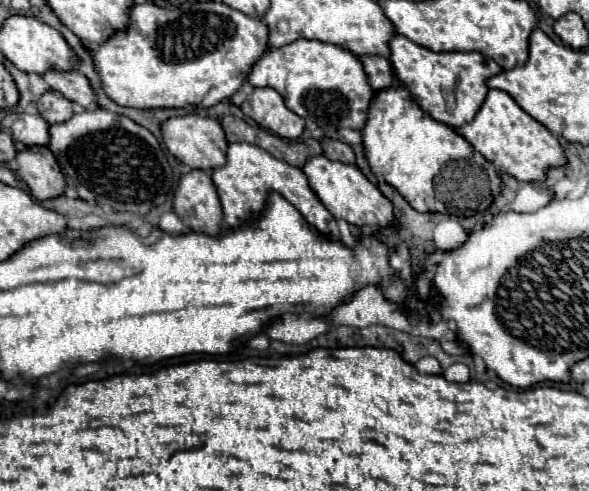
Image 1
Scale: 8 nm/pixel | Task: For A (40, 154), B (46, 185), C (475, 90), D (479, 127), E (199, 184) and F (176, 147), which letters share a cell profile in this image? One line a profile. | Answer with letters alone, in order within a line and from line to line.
A B
C
D
E
F

